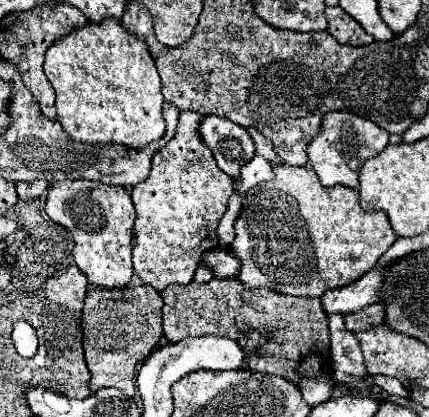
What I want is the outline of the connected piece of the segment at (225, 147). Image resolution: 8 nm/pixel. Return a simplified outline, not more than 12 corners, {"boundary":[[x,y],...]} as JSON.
{"boundary":[[218,116],[200,124],[216,164],[232,178],[252,160],[246,128]]}

